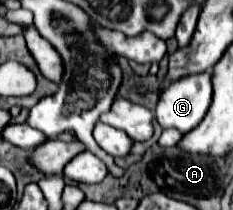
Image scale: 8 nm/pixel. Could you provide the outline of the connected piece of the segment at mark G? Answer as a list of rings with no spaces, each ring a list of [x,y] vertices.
[[[197,74],[169,84],[159,98],[155,116],[161,128],[177,128],[183,134],[199,126],[211,106],[211,74]]]

